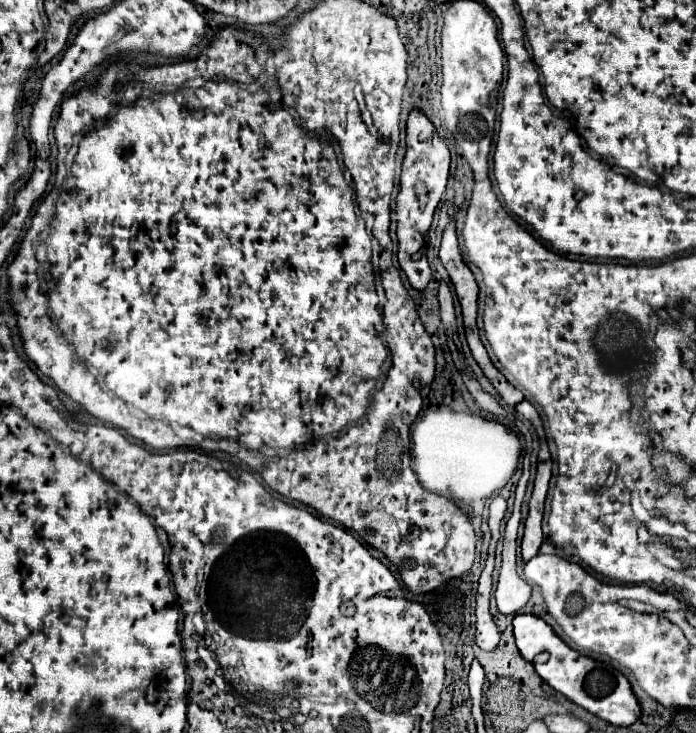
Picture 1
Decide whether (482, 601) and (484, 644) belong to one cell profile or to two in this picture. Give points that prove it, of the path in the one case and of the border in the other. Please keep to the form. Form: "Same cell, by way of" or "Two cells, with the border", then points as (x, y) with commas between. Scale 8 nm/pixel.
Same cell, by way of (483, 627), (486, 644)

